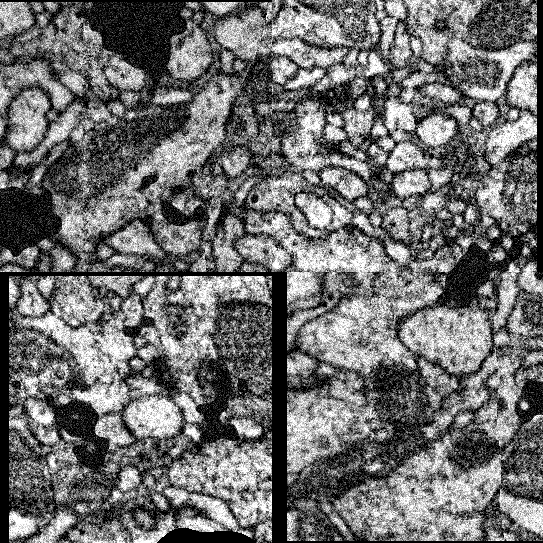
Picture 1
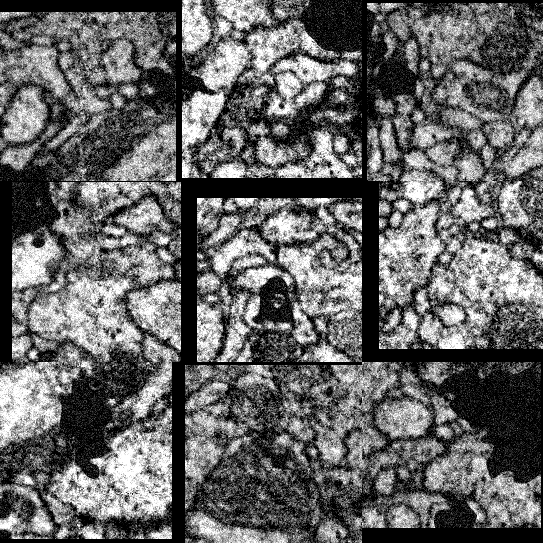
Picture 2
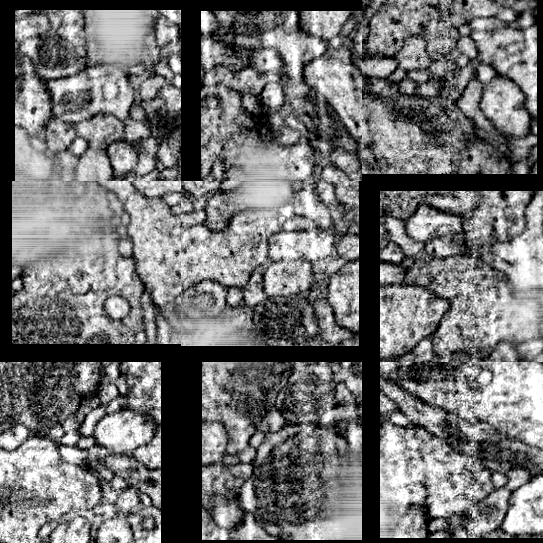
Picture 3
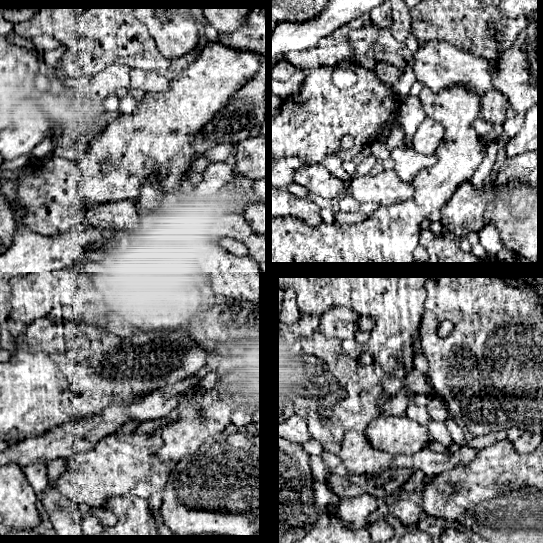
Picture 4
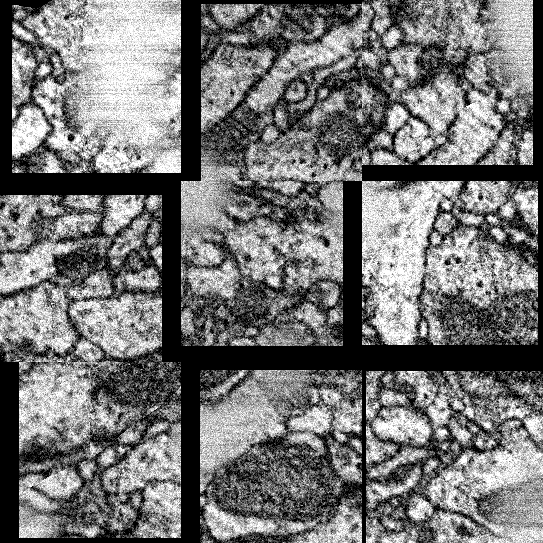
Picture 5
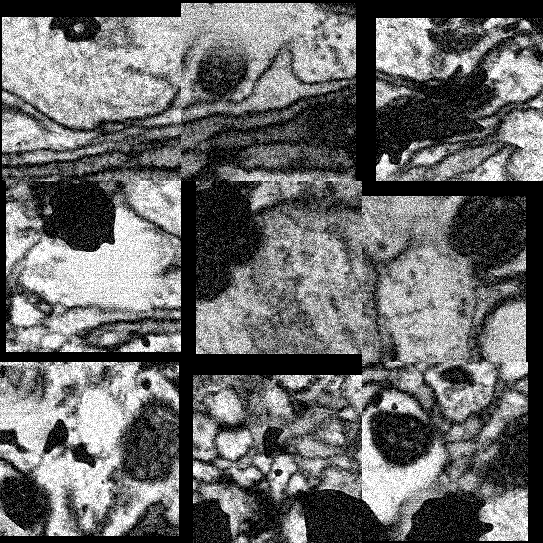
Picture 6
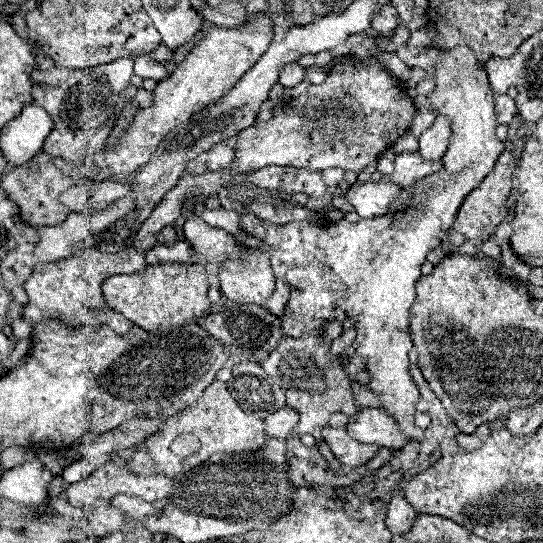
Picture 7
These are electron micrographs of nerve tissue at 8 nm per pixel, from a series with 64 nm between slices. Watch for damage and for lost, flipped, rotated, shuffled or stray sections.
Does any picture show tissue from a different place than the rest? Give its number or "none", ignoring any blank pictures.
6

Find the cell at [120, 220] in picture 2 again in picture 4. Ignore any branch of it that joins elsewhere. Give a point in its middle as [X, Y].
[116, 215]

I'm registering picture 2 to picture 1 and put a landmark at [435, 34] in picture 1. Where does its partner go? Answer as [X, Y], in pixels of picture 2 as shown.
[444, 57]

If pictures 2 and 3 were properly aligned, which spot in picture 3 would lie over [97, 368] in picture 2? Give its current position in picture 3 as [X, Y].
[453, 368]

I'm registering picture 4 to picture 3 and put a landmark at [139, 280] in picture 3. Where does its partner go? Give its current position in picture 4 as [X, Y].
[421, 305]

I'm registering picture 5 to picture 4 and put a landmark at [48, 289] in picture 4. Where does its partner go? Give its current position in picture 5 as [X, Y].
[27, 323]

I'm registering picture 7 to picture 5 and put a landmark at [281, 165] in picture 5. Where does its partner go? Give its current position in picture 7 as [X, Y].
[276, 150]

